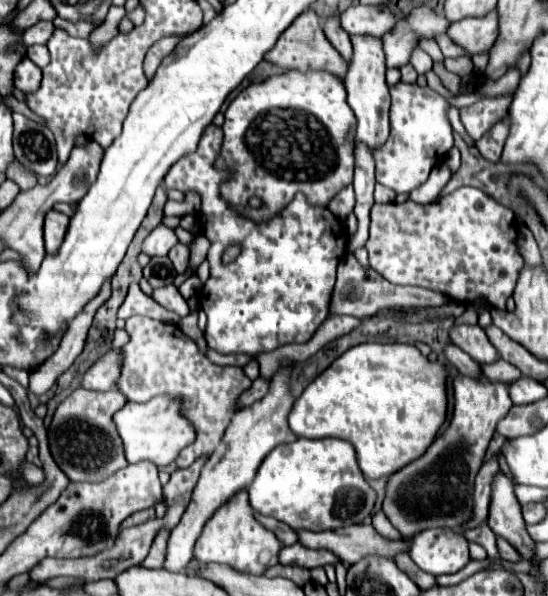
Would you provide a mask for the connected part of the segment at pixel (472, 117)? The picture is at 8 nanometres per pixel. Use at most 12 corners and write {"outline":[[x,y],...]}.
{"outline":[[512,96],[460,108],[466,132],[480,140],[508,114]]}

